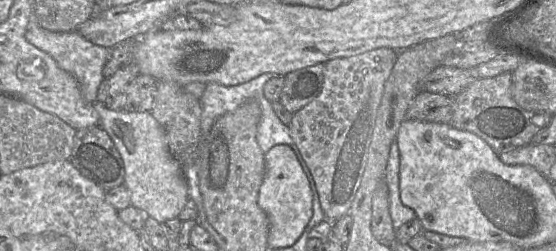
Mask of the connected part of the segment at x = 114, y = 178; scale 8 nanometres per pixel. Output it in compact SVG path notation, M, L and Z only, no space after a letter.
M99 125L76 131L69 160L84 177L93 181L104 191L124 183L124 165L121 156L109 135Z

